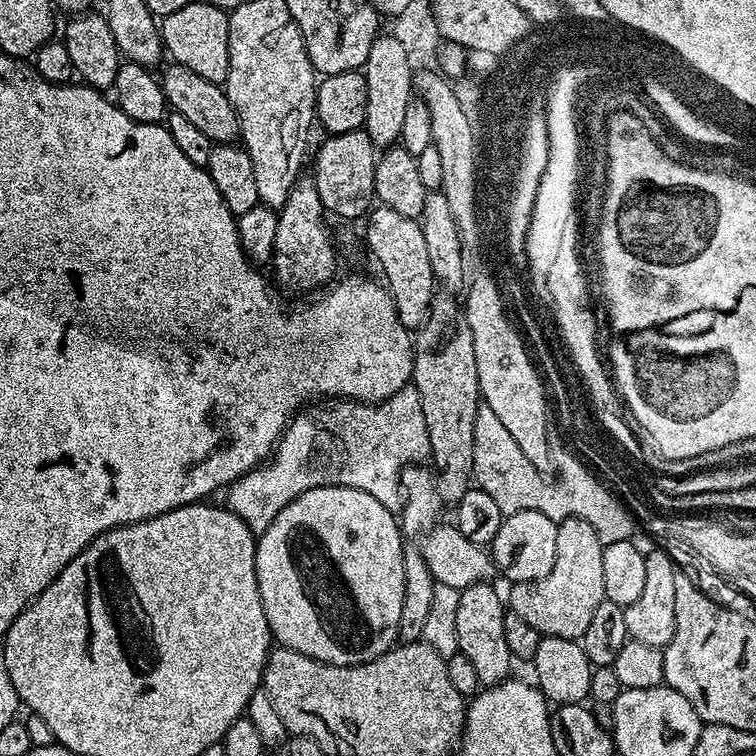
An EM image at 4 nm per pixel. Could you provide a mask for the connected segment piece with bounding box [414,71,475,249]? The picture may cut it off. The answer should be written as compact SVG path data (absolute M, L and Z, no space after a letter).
M417 71L414 76L414 88L418 93L419 99L423 100L424 105L430 110L430 130L432 131L432 144L438 150L438 159L442 162L442 182L439 191L446 194L446 202L450 202L450 210L454 213L454 222L460 231L460 241L464 243L465 249L474 245L473 239L473 215L472 215L472 186L469 180L472 178L472 160L475 158L472 154L471 136L475 132L469 131L468 118L464 116L462 106L456 97L453 85L449 83L443 75L432 72Z

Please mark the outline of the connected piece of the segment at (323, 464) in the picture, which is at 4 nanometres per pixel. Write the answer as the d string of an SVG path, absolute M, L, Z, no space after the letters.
M406 386L390 398L381 400L379 404L362 404L346 399L329 404L332 404L329 408L316 406L293 416L271 459L263 467L253 468L251 472L239 476L233 484L228 485L226 507L242 522L246 522L253 536L261 536L270 526L270 522L274 522L274 518L278 518L278 514L286 506L290 506L294 498L298 498L298 494L306 494L306 490L322 486L346 486L366 490L366 494L378 498L378 502L382 502L382 506L389 508L393 514L399 513L402 500L398 495L398 485L401 483L402 473L409 466L415 465L420 455L428 452L428 434L422 418L422 402L418 398L418 390Z

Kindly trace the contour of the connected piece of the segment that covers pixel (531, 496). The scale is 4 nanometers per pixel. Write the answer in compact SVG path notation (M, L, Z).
M482 406L476 411L472 467L474 484L486 494L490 494L494 502L498 502L500 512L509 514L536 510L557 522L577 516L594 526L594 534L598 534L604 544L632 540L632 531L638 524L628 505L611 487L601 483L579 459L576 460L568 460L561 466L560 481L557 484L547 484L544 481L545 473L535 468L526 458L526 454L518 450L518 442L514 442L514 438L510 438L510 433L506 431L506 426L502 426L502 422L494 418L494 410Z

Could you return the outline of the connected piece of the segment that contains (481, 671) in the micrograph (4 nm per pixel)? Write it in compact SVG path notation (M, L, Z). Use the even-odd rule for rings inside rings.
M491 583L475 584L469 588L460 589L458 598L458 614L454 630L458 630L458 651L470 658L474 671L478 674L481 686L501 684L509 679L508 672L514 665L514 657L510 646L506 646L506 600L492 589Z

